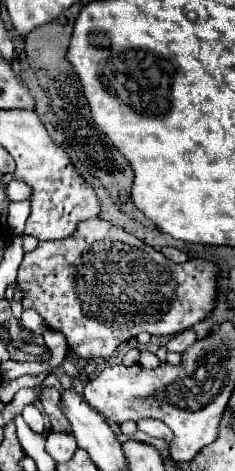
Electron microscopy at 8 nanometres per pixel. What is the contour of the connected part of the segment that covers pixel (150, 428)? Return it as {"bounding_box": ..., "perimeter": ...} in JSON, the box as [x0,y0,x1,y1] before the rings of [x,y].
{"bounding_box":[138,419,172,443],"perimeter":[[[140,419],[140,421],[138,421],[138,429],[144,431],[146,435],[150,435],[150,437],[164,439],[166,443],[172,441],[172,431],[170,431],[170,427],[166,427],[166,425],[164,425],[162,421],[158,421],[158,419]]]}

